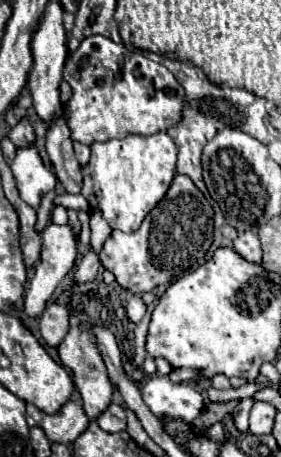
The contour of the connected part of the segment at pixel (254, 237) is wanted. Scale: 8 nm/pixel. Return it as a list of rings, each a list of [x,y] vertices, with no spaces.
[[[248,229],[238,233],[238,237],[234,239],[234,249],[248,261],[252,263],[260,263],[262,261],[262,249],[260,249],[260,239],[258,233]]]

